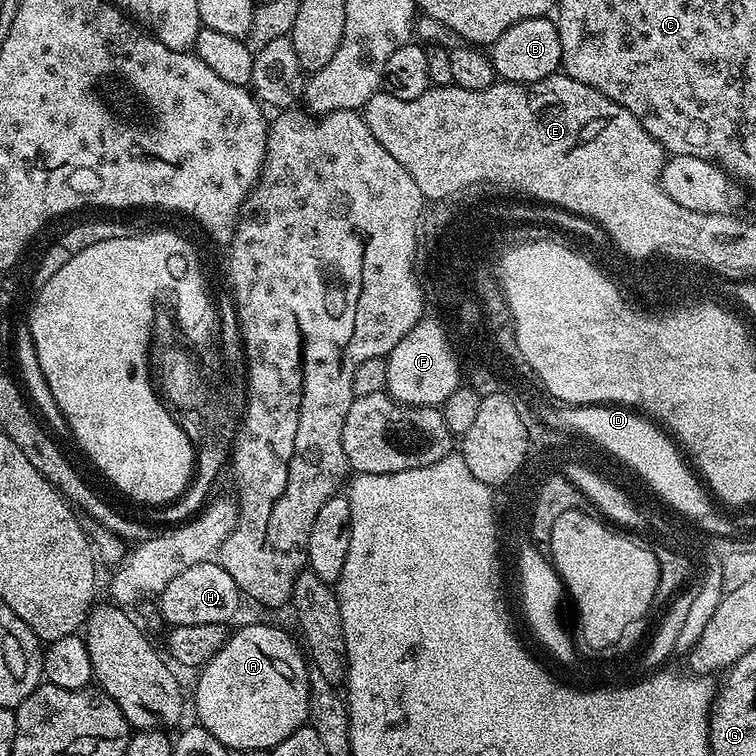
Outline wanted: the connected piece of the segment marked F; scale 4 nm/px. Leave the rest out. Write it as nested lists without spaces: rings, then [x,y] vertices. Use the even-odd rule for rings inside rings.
[[[428,319],[419,320],[386,357],[388,361],[388,386],[386,389],[388,395],[394,397],[399,404],[413,404],[415,408],[443,405],[444,400],[450,398],[450,394],[454,394],[454,390],[461,387],[462,384],[462,380],[460,380],[462,364],[458,356],[452,353],[452,344],[448,341],[443,326],[436,320]]]

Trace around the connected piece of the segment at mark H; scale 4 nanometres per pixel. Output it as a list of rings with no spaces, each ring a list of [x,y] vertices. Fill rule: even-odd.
[[[204,560],[198,566],[182,570],[178,578],[170,578],[166,590],[162,590],[158,597],[160,612],[168,626],[228,624],[235,618],[240,600],[242,601],[242,593],[234,578],[230,578],[223,566],[212,560]]]

